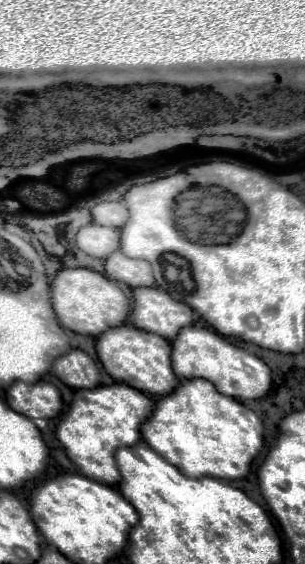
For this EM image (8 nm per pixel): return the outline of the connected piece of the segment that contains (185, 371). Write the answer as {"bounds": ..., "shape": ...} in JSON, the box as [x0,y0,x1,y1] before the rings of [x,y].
{"bounds":[172,326,272,402],"shape":[[[188,326],[186,330],[178,332],[176,340],[172,340],[172,368],[180,380],[182,378],[210,380],[218,388],[218,392],[232,396],[240,402],[266,396],[272,384],[270,368],[260,358],[246,352],[244,348],[234,346],[214,330],[200,326]]]}

